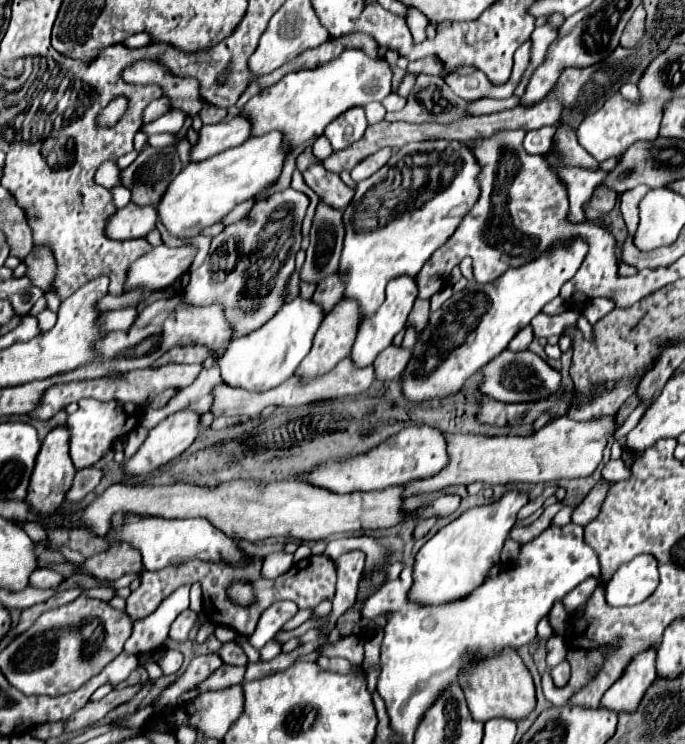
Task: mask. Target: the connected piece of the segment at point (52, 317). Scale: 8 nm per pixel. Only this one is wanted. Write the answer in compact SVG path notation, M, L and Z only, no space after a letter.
M50 310L40 312L36 318L38 318L38 326L40 326L40 330L50 330L50 328L56 324L56 314L50 312Z

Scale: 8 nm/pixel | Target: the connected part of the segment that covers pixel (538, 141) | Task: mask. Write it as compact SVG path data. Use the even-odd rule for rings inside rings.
M550 126L526 132L524 150L528 154L546 154L552 148L552 136L554 136L554 132L556 132L556 128L550 128Z

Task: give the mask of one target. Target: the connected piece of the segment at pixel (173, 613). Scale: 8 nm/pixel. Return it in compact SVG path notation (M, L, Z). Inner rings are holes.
M180 586L158 606L158 610L154 610L142 620L132 620L132 634L124 644L124 652L140 658L164 648L172 622L188 606L190 606L190 586Z

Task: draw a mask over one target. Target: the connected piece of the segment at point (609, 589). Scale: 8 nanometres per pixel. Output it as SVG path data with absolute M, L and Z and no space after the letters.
M644 554L622 565L606 585L605 598L610 606L632 606L646 600L658 586L656 558Z

